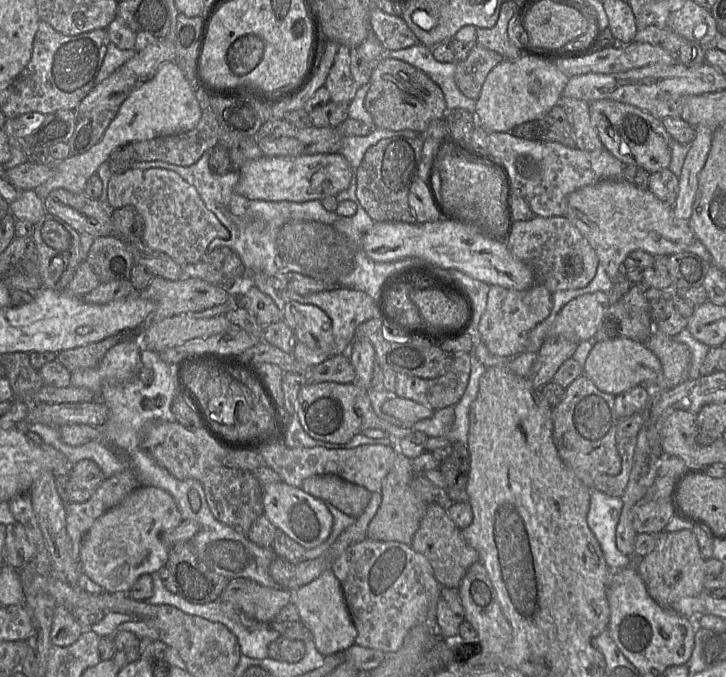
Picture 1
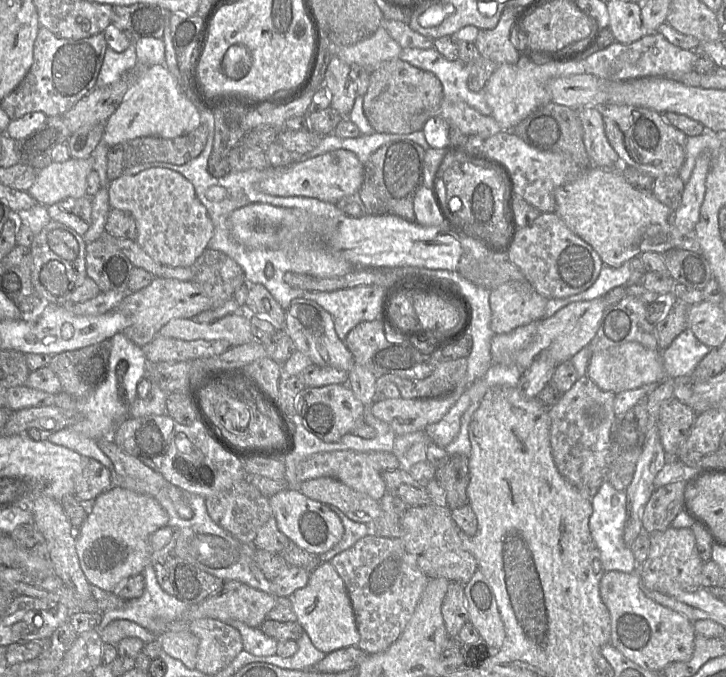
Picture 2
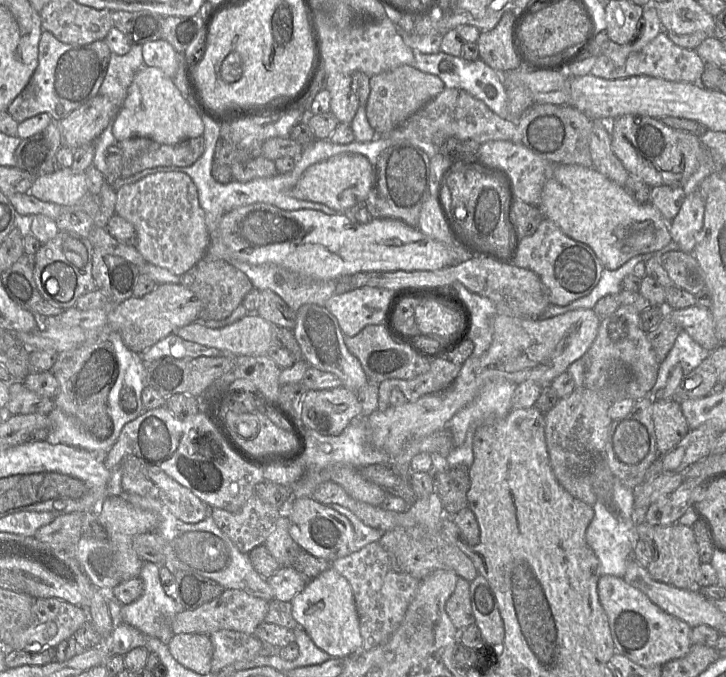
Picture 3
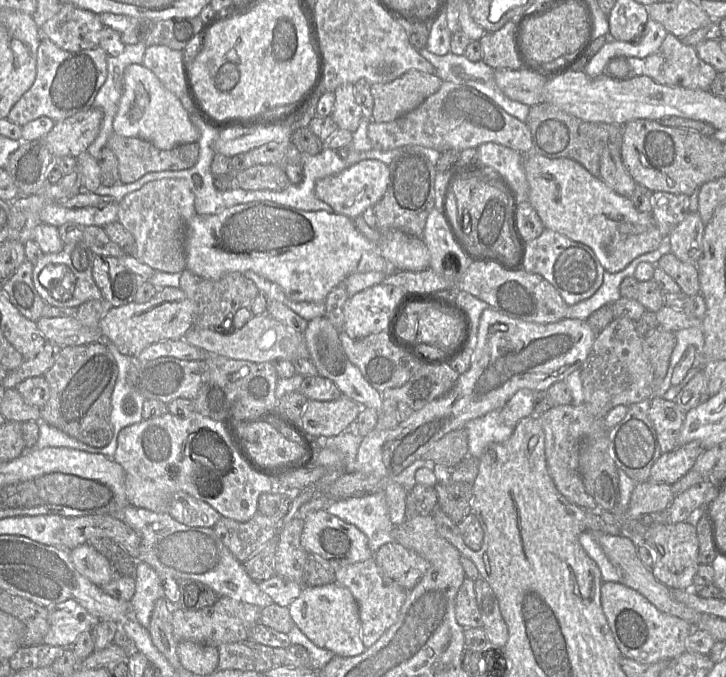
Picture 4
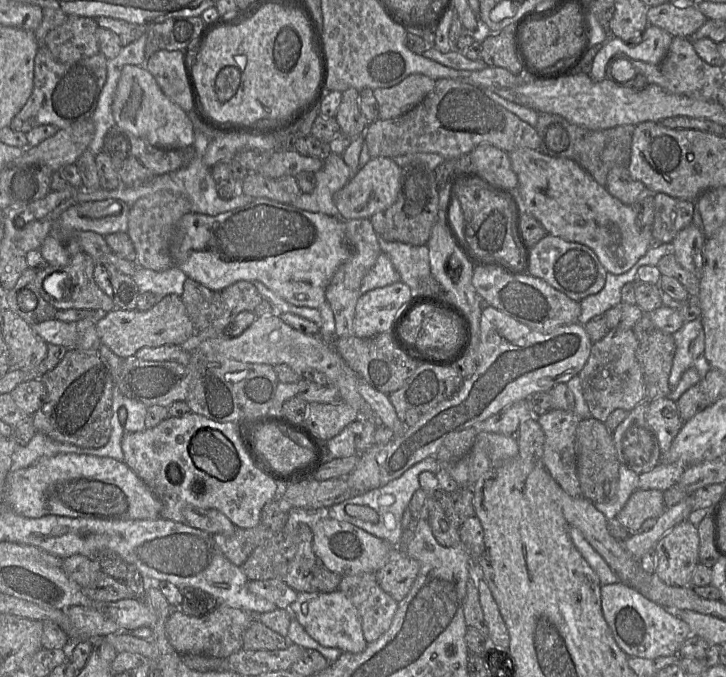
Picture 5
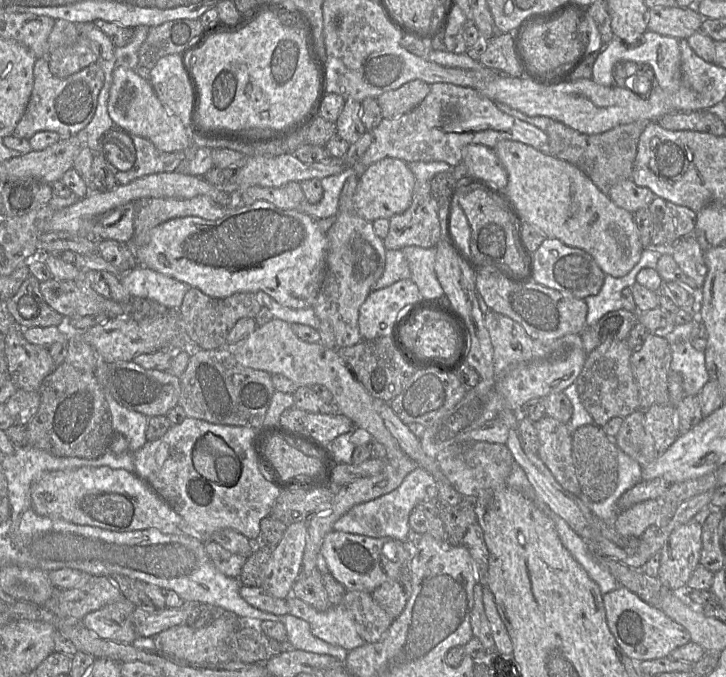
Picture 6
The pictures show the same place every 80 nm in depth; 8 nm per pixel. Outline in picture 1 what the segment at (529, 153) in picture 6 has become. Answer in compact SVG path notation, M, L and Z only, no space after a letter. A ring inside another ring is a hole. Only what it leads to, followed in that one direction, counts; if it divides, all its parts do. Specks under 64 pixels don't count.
M623 179L605 180L574 191L568 197L565 217L587 239L612 281L619 279L620 265L634 250L644 250L654 256L666 256L687 252L687 248L698 239L689 220L676 217L674 206L657 198L649 189L642 190Z

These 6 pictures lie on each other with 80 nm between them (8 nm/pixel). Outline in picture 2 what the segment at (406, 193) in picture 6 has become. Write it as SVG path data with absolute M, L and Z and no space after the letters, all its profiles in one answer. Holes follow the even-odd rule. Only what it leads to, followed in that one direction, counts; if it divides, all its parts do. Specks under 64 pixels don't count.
M339 149L330 151L287 167L274 168L272 176L255 184L263 193L280 197L308 197L336 204L343 197L358 193L364 181L364 164L355 153Z

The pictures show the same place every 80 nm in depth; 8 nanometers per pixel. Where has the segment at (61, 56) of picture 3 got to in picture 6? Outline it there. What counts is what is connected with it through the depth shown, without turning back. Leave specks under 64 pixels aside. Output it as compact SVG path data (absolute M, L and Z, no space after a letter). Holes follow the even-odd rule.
M47 57L36 59L33 90L25 113L12 135L29 140L39 131L55 131L61 138L82 134L95 114L103 81L104 73L99 60L67 78L58 78L51 73Z

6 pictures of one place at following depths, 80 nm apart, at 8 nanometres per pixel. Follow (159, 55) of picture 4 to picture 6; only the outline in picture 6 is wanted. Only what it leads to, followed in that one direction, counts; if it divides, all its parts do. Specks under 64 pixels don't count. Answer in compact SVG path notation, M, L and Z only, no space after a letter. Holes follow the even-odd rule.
M170 54L160 58L149 70L149 82L163 106L176 115L189 130L190 118L194 103L195 92L187 79L179 54Z

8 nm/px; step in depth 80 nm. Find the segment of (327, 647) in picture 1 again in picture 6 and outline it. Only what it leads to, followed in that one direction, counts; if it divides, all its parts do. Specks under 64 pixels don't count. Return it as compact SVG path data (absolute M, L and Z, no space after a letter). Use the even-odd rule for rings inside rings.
M292 593L286 598L289 613L309 623L317 638L350 651L365 644L359 635L351 614L340 605L318 611Z

